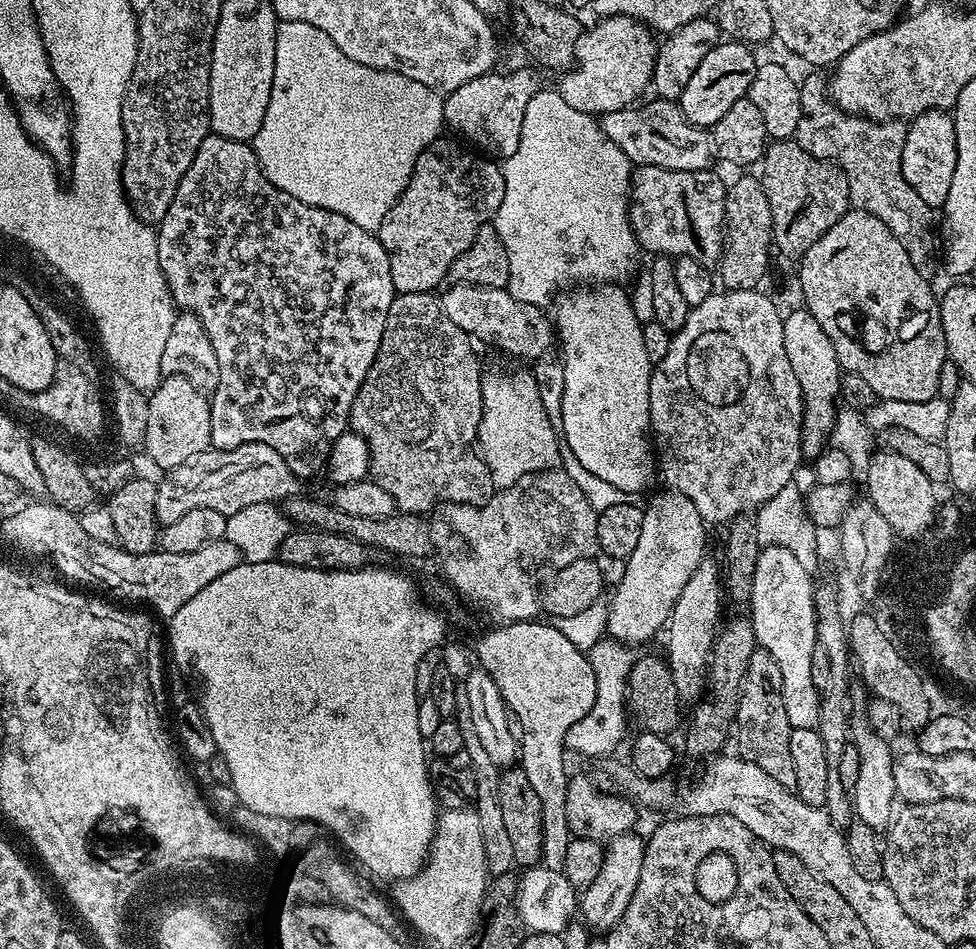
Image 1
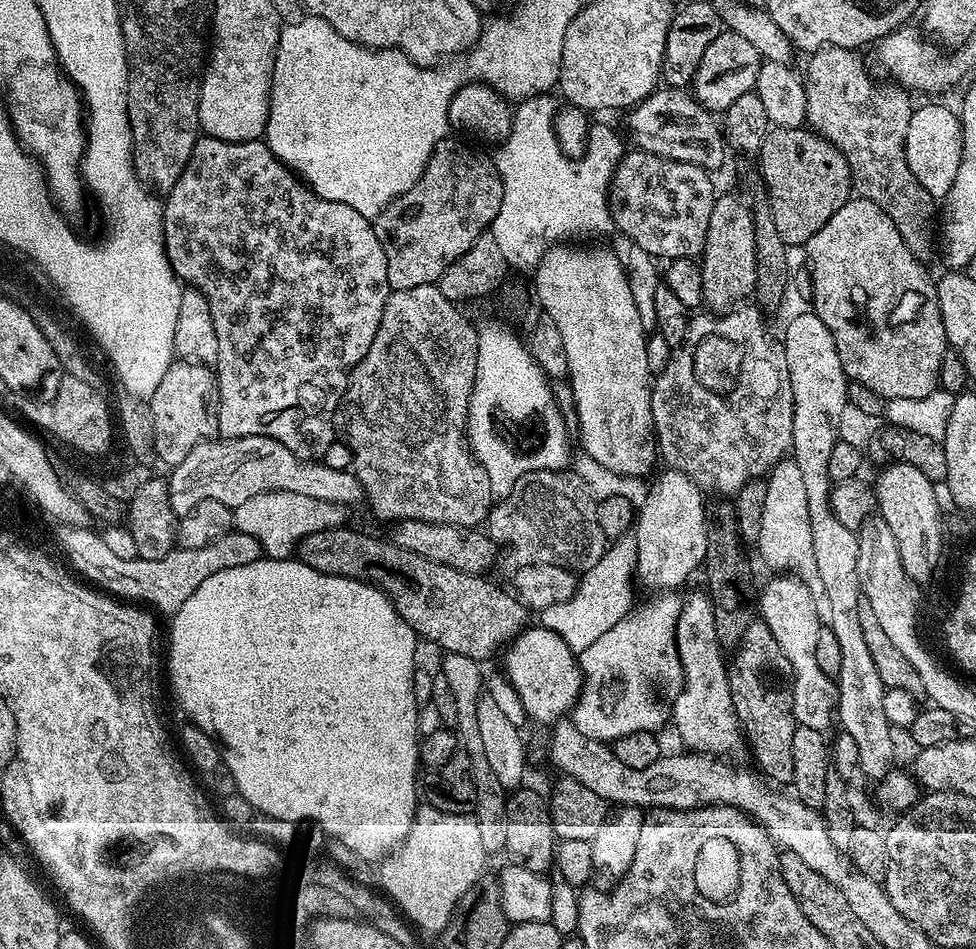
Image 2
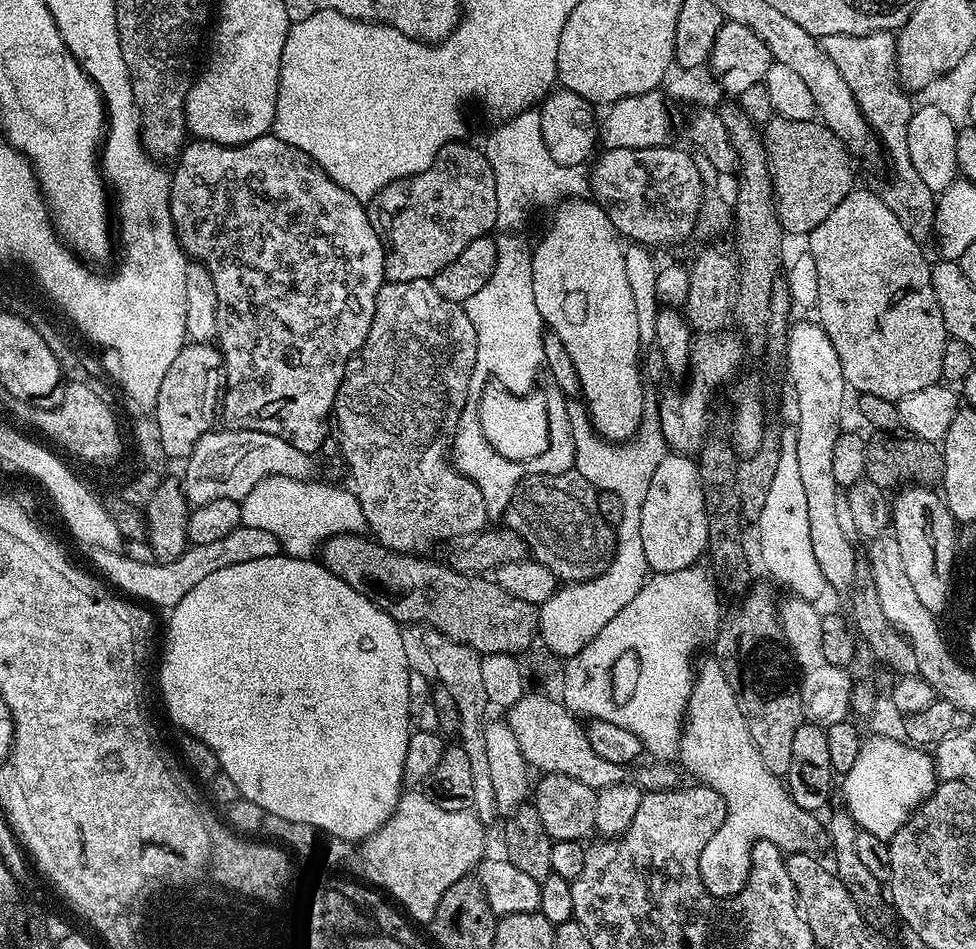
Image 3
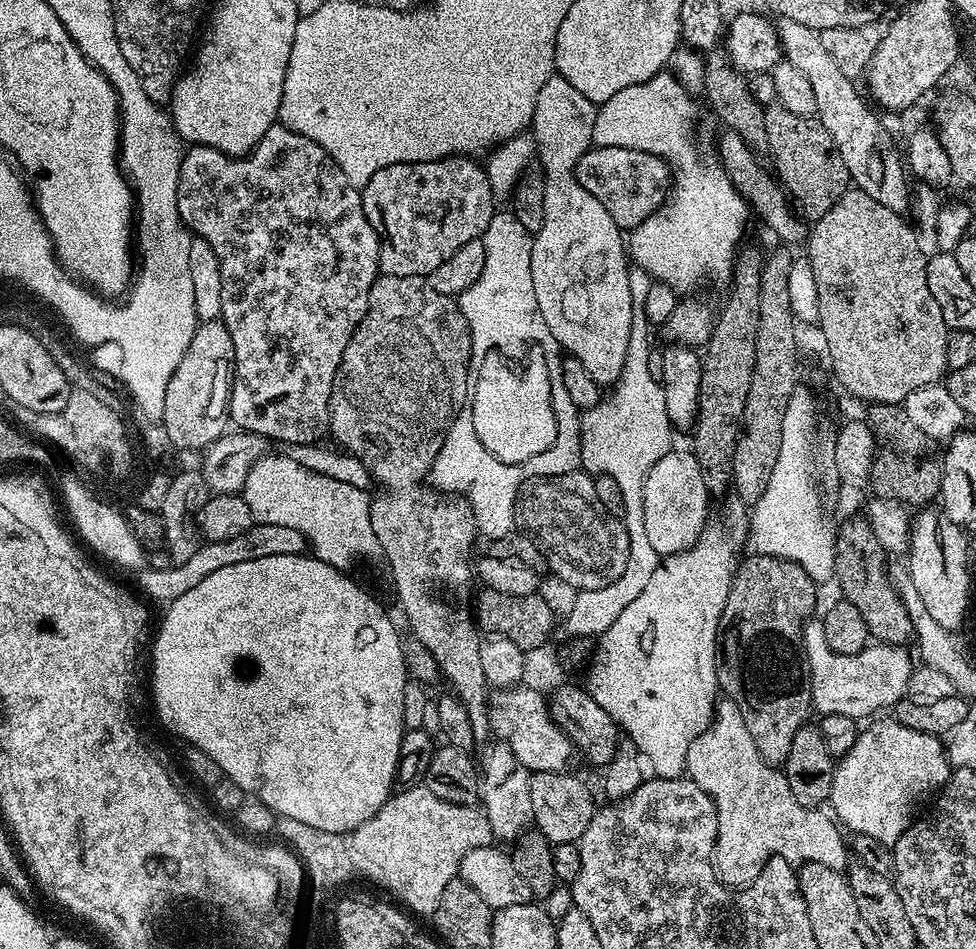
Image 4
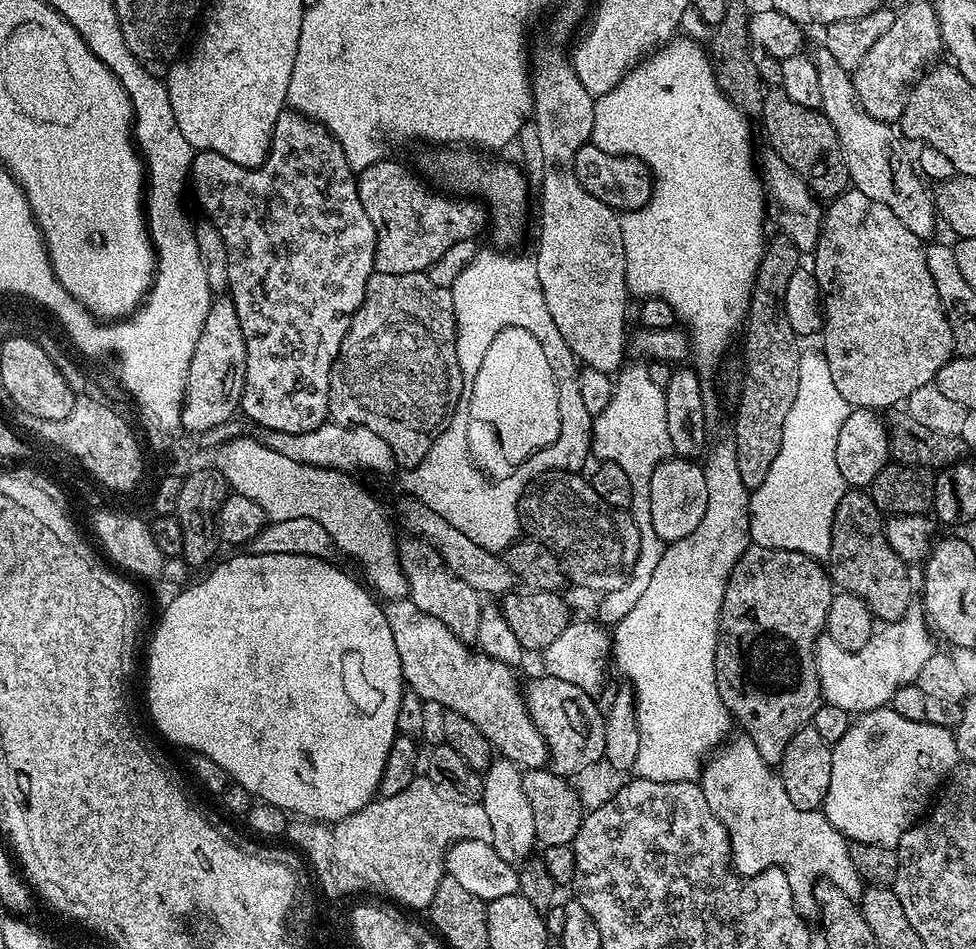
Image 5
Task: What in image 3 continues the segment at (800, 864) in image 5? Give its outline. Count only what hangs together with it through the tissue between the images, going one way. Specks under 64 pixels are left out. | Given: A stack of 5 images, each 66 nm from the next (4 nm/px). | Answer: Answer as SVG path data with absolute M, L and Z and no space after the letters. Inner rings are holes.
M715 658L695 665L692 694L680 734L679 760L681 769L697 776L701 785L714 789L726 802L726 818L706 842L700 859L702 882L712 896L727 898L743 890L752 865L752 846L760 840L774 842L785 854L815 849L816 839L822 836L821 822L793 802L781 777L766 770L723 663Z

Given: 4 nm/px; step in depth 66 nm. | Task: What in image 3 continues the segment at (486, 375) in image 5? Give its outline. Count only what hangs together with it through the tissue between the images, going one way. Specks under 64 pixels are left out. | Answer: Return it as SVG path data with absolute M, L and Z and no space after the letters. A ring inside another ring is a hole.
M499 386L485 387L480 398L479 420L479 431L496 453L510 461L530 461L549 448L548 407L539 391L516 395Z

